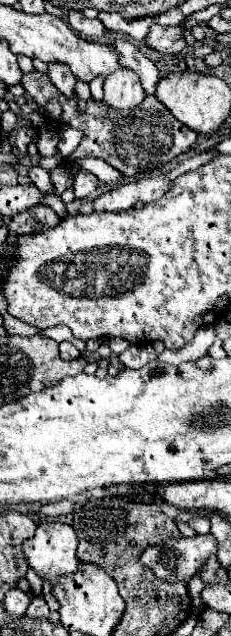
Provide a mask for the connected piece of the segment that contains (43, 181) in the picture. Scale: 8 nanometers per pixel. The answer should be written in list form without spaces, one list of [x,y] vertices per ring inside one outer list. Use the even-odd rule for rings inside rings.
[[[34,166],[32,170],[30,170],[30,180],[34,182],[34,186],[42,192],[42,194],[50,194],[52,192],[52,180],[50,180],[50,172],[48,170],[44,170],[44,168],[40,168],[40,166]]]

